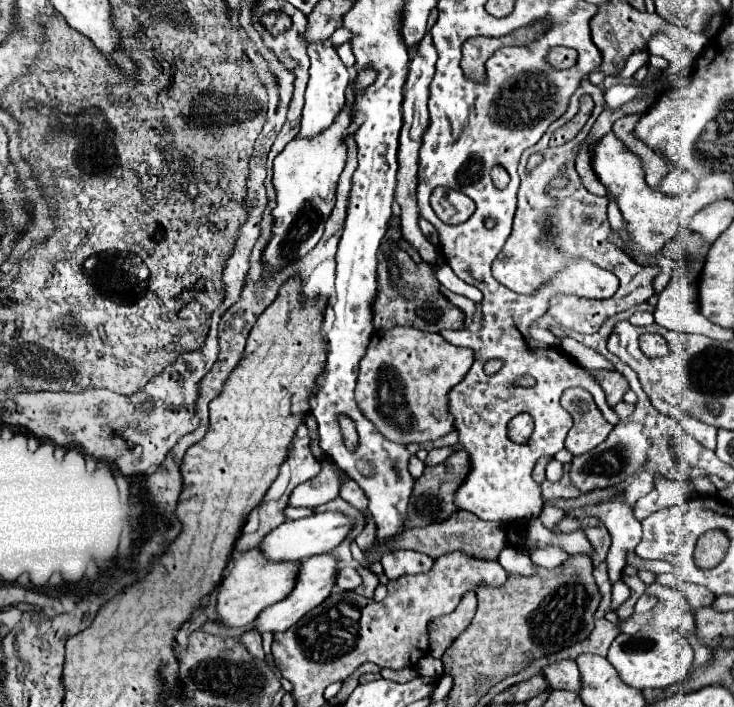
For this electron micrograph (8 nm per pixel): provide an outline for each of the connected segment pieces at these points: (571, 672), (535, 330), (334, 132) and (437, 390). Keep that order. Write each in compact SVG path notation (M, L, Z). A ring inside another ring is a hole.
M559 660L543 670L547 682L551 688L563 688L563 690L579 690L579 670L575 660Z
M532 326L529 329L529 333L531 338L538 342L542 342L550 346L557 346L561 344L560 339L548 329Z
M343 108L339 112L339 118L333 122L333 126L327 132L319 134L319 138L313 138L313 140L295 138L275 158L273 186L277 194L277 204L271 210L273 234L261 254L265 276L279 272L281 268L289 266L297 258L309 254L321 240L325 220L329 218L335 204L337 178L345 166L343 134L347 132L349 122L351 122L349 108Z
M393 328L371 336L359 364L357 406L383 436L399 444L409 444L437 440L453 430L447 392L465 378L473 364L473 352L469 348L457 348L439 334Z

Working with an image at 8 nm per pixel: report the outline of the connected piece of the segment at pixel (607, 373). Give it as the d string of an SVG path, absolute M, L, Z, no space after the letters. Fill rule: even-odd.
M587 370L595 376L595 380L599 382L599 386L603 388L607 402L611 406L619 404L623 400L623 394L629 390L629 384L625 380L625 376L617 370Z

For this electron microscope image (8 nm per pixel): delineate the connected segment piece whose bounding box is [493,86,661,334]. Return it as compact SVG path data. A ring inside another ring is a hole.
M595 86L595 96L591 96L591 98L595 102L595 108L593 108L589 120L585 122L583 130L573 140L551 148L549 136L559 126L559 124L551 124L549 130L543 134L543 138L535 146L531 146L523 152L521 162L519 162L519 176L521 176L519 208L515 212L513 232L507 238L501 254L493 262L493 276L509 290L523 292L523 294L529 294L531 290L535 290L557 268L561 268L563 254L583 254L583 256L591 258L597 266L603 266L605 270L611 270L615 276L619 276L619 280L621 280L619 290L611 298L591 300L591 298L577 298L577 296L555 296L555 304L549 304L549 314L561 326L577 330L577 332L585 332L585 334L597 332L609 316L621 312L621 310L629 310L631 306L649 300L655 294L653 280L661 272L659 266L633 264L633 260L623 250L619 250L619 246L615 246L611 242L613 228L609 226L609 220L607 220L607 204L609 202L603 202L603 198L587 192L579 180L579 174L575 172L575 166L571 164L573 148L585 140L593 122L603 112L603 90L599 86ZM535 152L543 152L543 162L539 166L535 166L531 172L527 172L527 168L525 168L527 158ZM565 162L569 162L569 166L563 174L567 178L567 186L549 188L549 168L561 168L561 164L565 164Z

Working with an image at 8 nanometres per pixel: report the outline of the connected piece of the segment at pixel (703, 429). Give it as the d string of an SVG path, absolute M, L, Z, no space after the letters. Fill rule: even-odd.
M683 418L681 420L683 428L687 434L691 434L699 444L703 444L705 448L709 450L715 450L715 436L717 436L717 428L715 426L709 426L701 420L695 420L695 418Z

